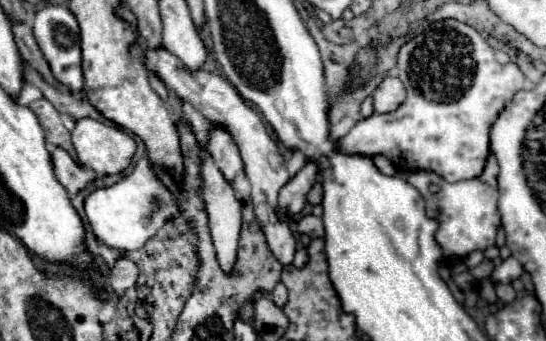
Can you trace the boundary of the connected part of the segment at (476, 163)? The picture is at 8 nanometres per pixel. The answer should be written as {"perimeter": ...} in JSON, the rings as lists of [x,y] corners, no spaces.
{"perimeter":[[[441,20],[429,24],[419,36],[409,40],[399,50],[399,80],[405,82],[407,100],[395,112],[373,114],[359,120],[347,136],[337,142],[337,150],[343,154],[361,156],[385,156],[395,170],[431,170],[447,182],[459,182],[477,178],[483,172],[489,156],[489,128],[495,122],[503,106],[525,86],[525,76],[517,64],[499,64],[493,56],[493,48],[487,40],[469,24],[457,20]]]}

